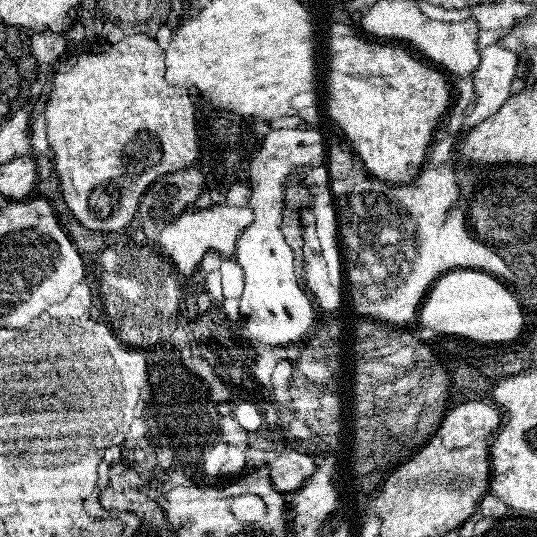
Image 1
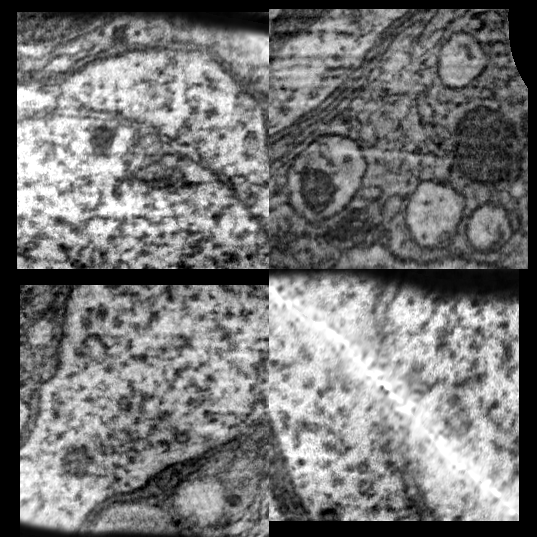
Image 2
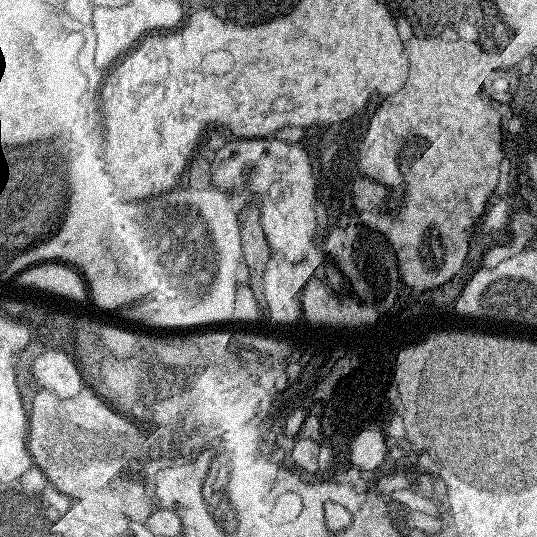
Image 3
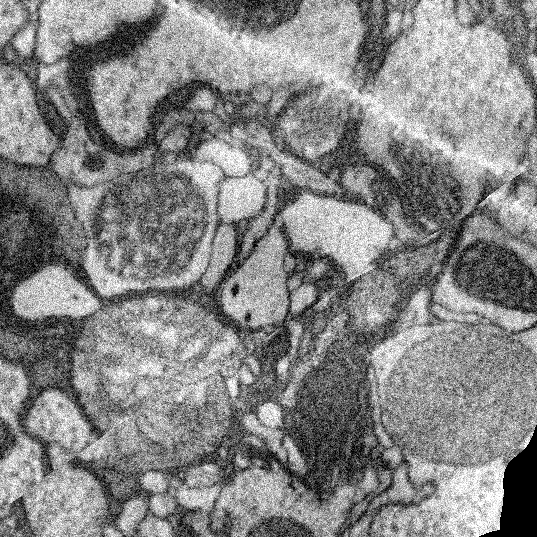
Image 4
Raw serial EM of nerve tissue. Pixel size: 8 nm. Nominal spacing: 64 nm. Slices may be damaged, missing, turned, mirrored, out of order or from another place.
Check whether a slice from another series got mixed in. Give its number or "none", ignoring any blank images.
2

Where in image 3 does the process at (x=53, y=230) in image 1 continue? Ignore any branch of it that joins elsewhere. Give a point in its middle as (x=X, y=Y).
(x=536, y=317)

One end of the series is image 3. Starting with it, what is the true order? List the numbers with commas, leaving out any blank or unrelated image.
3, 1, 4

